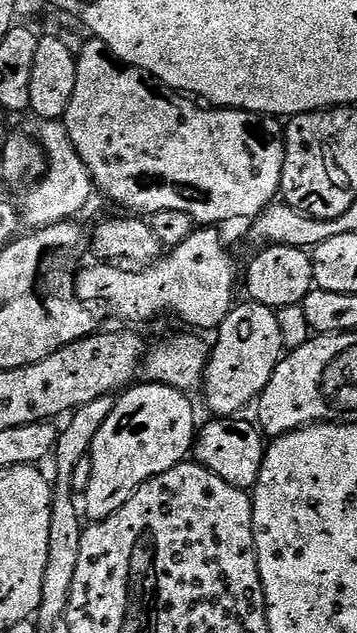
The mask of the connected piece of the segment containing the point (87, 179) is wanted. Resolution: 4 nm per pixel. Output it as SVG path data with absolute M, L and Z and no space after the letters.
M48 120L43 123L44 131L38 135L42 143L42 149L46 155L46 169L44 177L35 183L27 191L24 198L24 210L22 206L22 218L25 223L29 222L29 227L43 228L61 221L60 214L76 214L88 202L88 197L94 194L92 177L89 176L87 168L82 164L80 157L76 155L74 144L68 139L68 132L64 129L64 123L60 120Z

